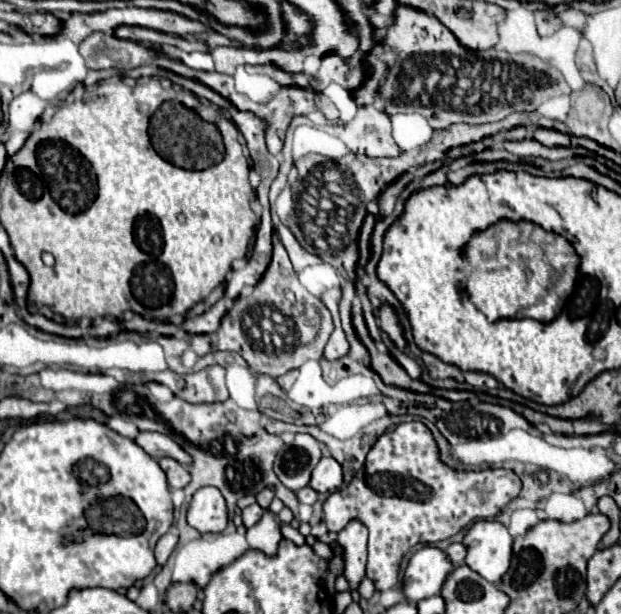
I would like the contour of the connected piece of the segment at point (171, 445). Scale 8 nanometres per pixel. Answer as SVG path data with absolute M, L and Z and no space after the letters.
M139 432L135 442L151 456L151 458L163 458L169 456L177 462L181 462L183 466L187 466L191 462L189 454L183 452L183 448L179 444L175 444L169 436L161 434L161 432Z

